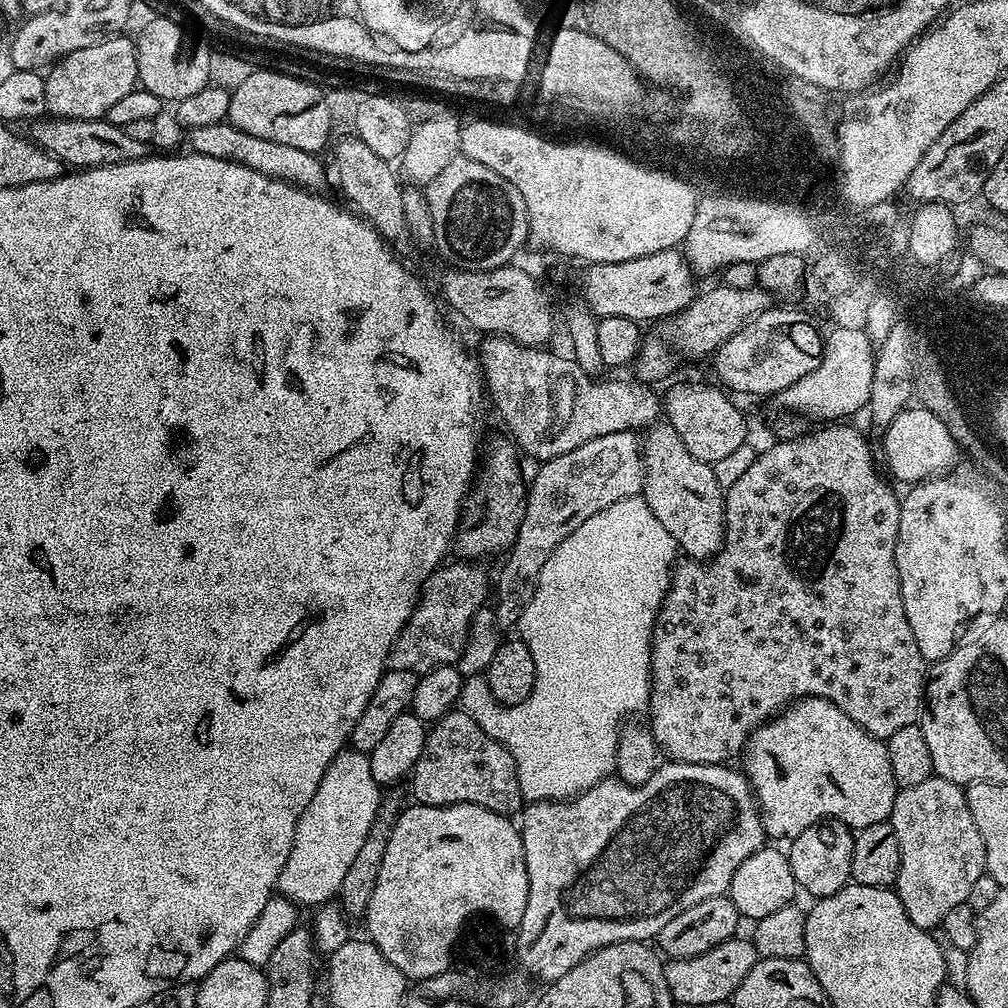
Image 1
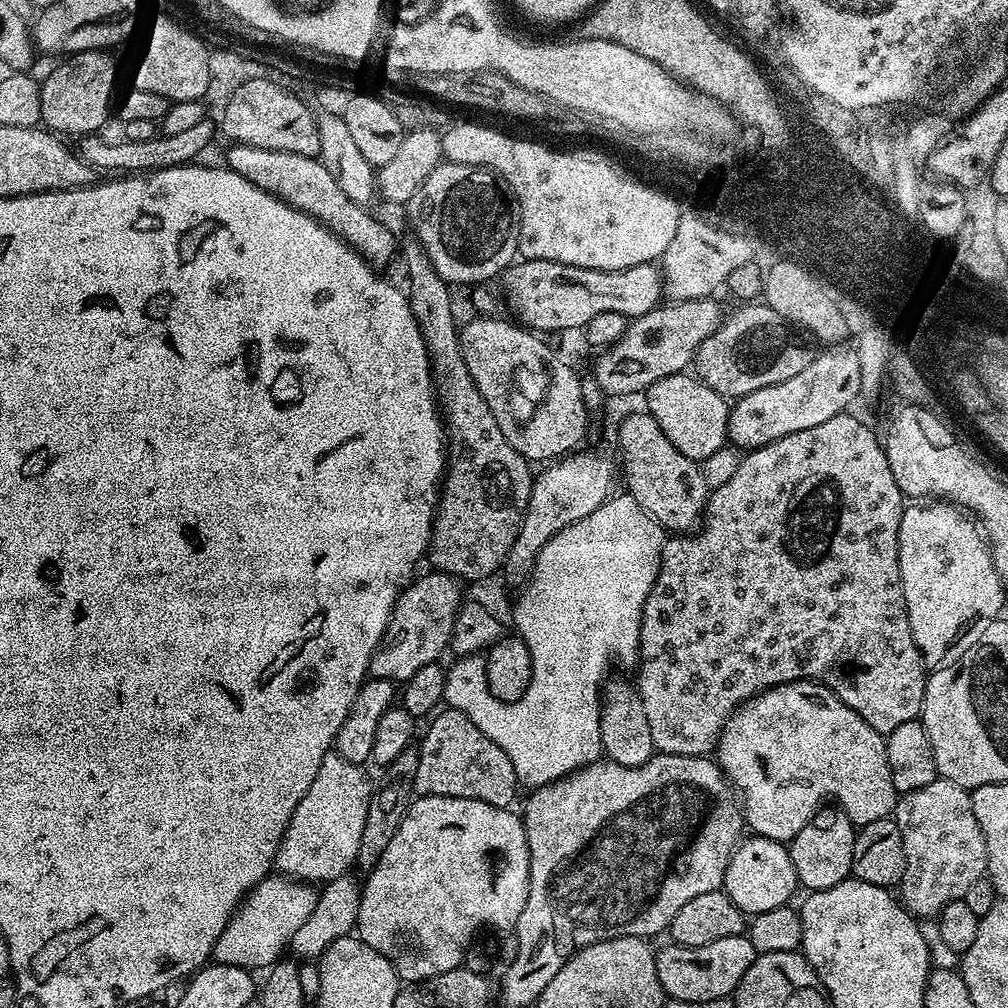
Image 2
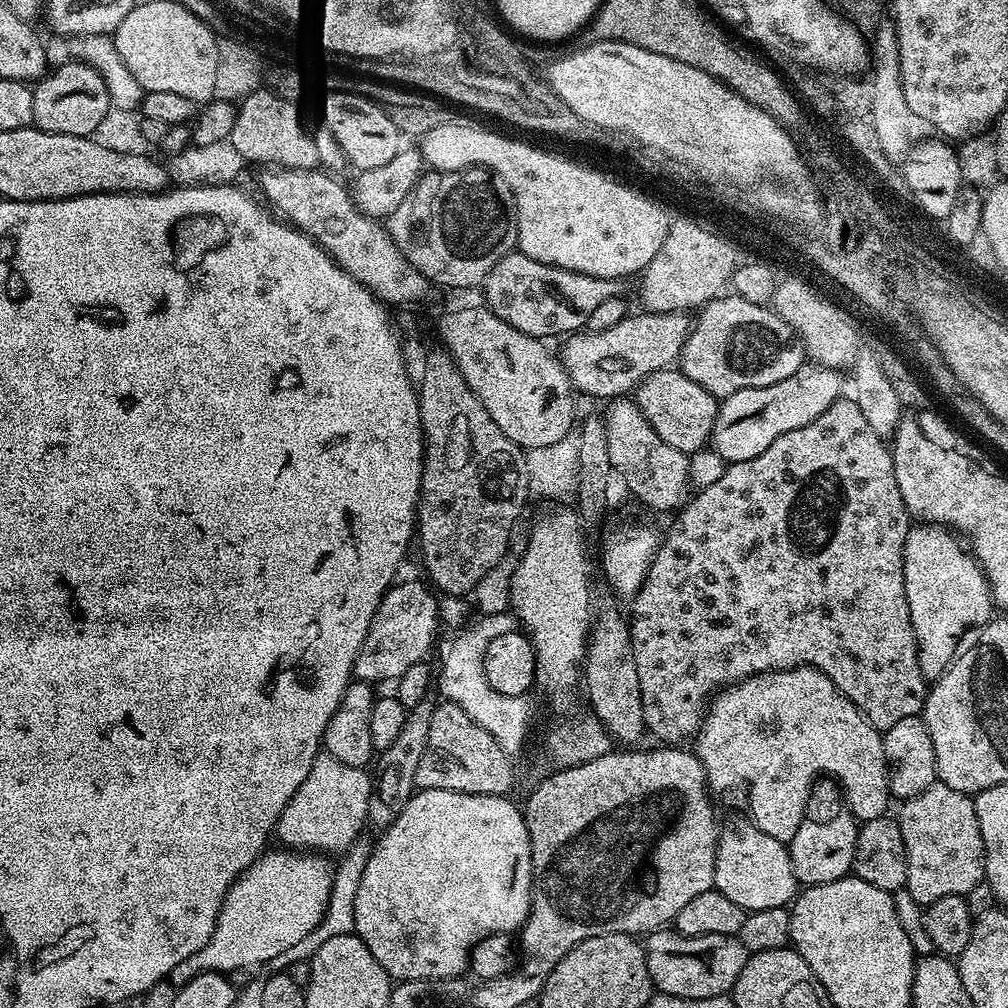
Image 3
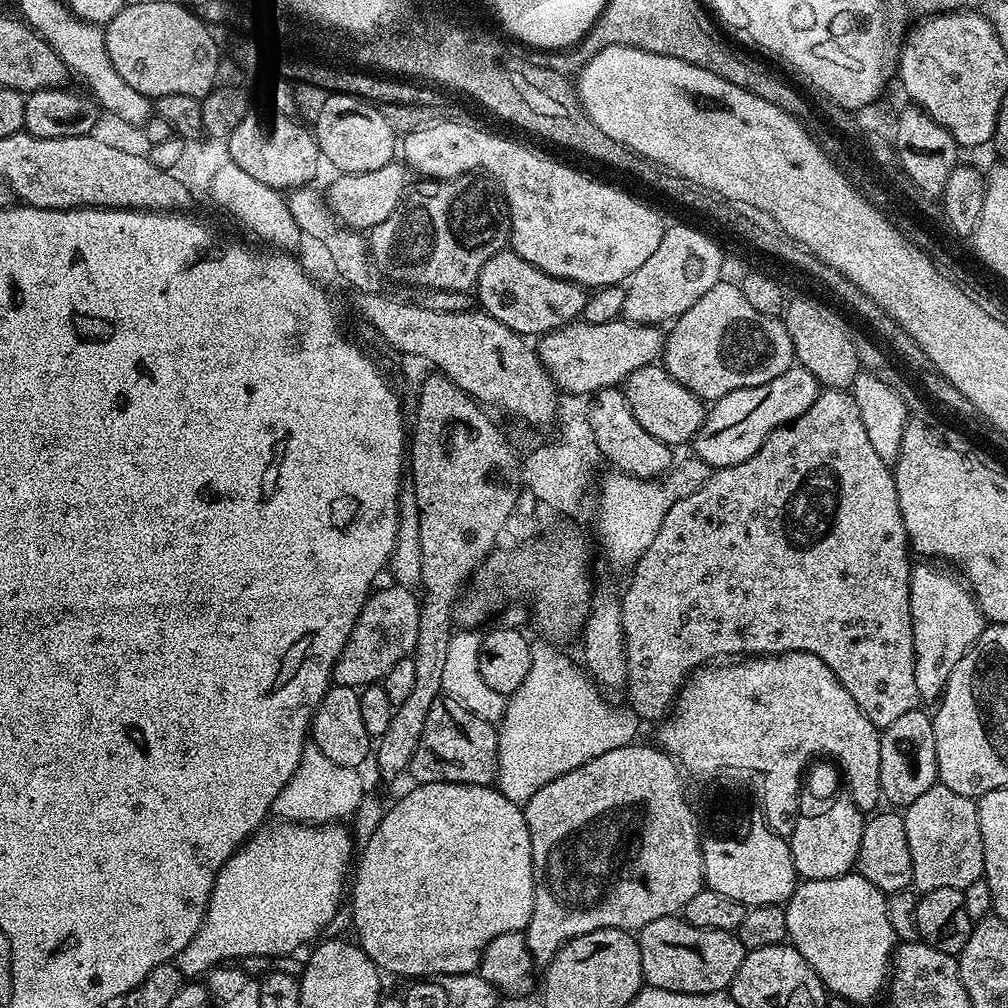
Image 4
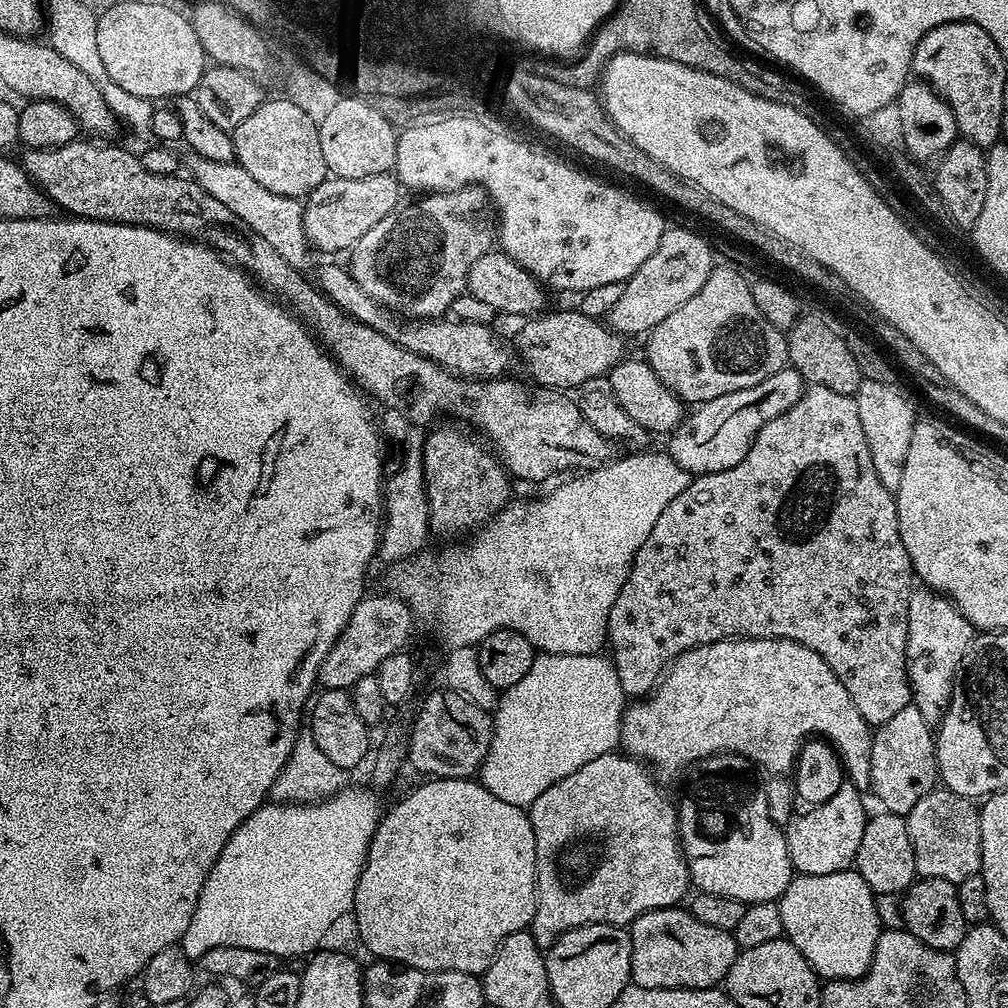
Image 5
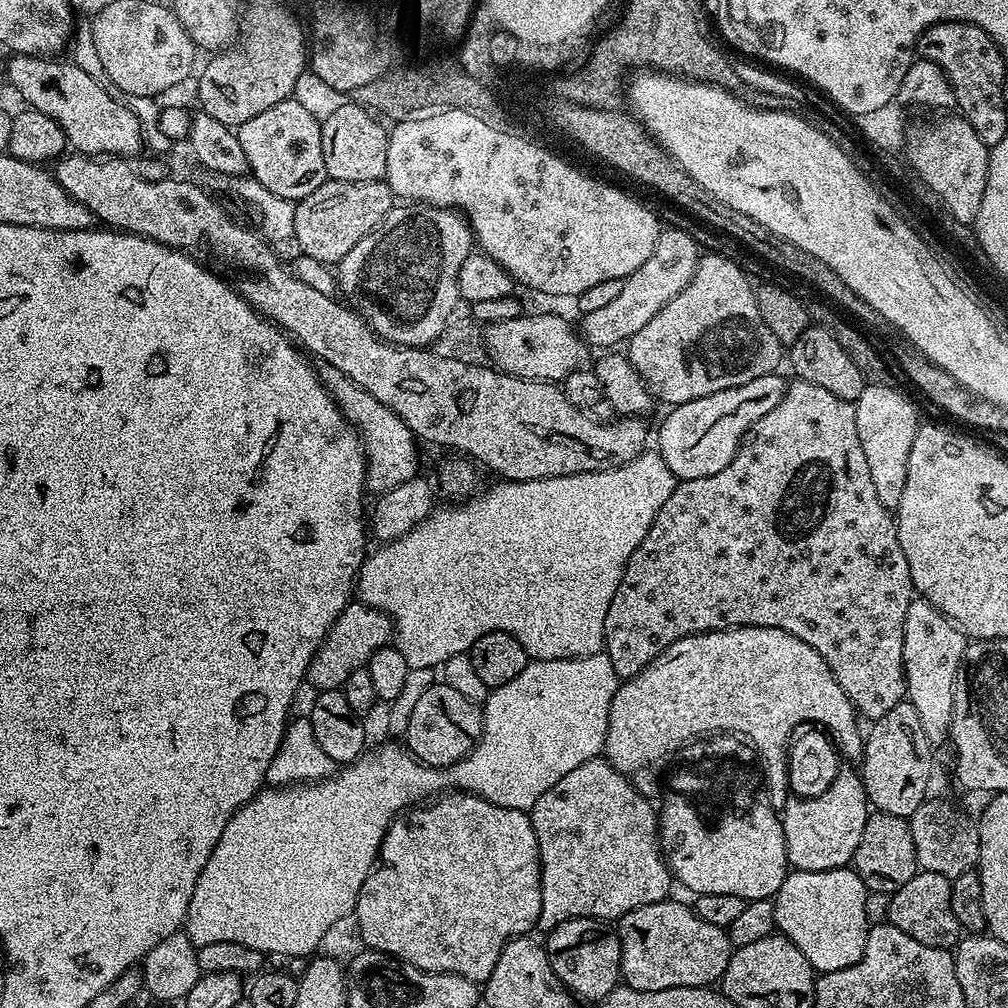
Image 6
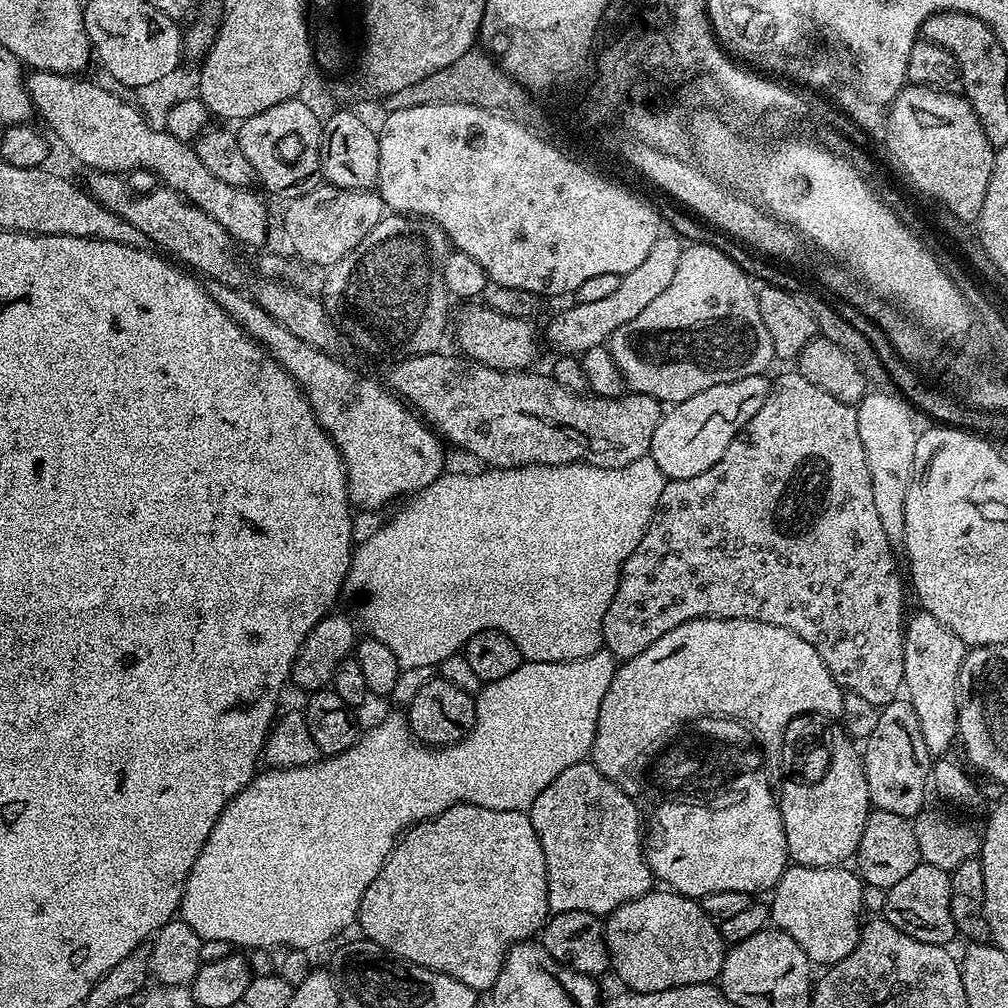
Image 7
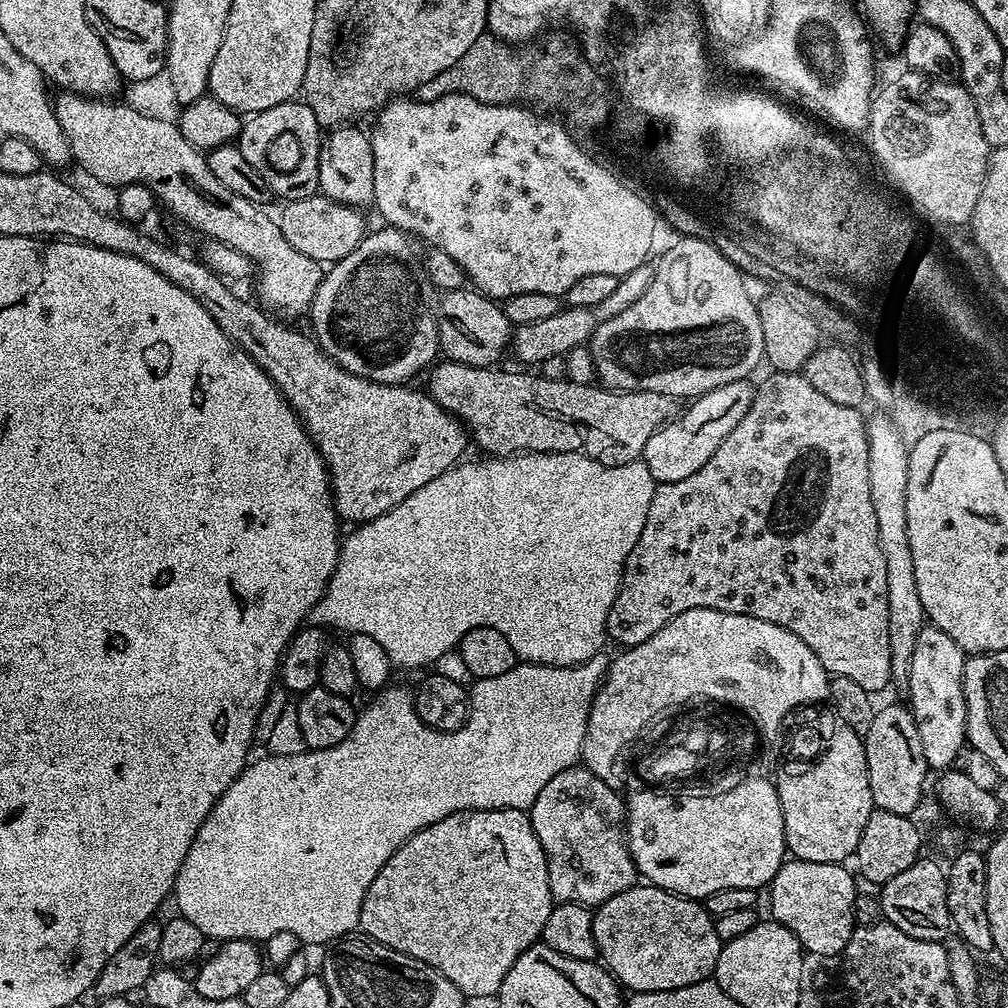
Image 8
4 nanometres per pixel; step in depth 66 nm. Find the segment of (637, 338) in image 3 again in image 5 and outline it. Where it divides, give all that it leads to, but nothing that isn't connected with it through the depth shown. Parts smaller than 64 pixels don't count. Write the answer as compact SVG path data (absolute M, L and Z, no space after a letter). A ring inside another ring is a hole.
M578 310L550 312L529 319L525 323L529 324L516 336L515 355L520 355L529 374L540 383L537 385L548 390L575 390L590 378L608 376L625 355L625 341L597 317Z

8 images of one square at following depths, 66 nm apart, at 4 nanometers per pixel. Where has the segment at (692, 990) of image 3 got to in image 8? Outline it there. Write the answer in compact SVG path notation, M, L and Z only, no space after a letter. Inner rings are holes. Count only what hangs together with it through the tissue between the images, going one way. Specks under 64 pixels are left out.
M647 882L630 890L622 890L622 894L614 894L614 898L599 904L592 912L592 929L599 959L632 994L673 992L682 986L694 986L709 979L715 973L718 954L722 947L722 941L716 933L715 919L701 901L689 900L687 896L675 896L673 892L656 888Z

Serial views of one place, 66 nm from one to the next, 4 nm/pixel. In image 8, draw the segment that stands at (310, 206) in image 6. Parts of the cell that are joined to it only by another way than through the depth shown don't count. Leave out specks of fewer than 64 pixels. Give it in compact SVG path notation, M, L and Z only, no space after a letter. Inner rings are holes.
M317 194L287 201L283 205L278 223L282 230L282 238L298 250L298 254L306 254L306 258L314 258L321 266L331 266L336 261L346 258L350 250L364 241L364 212L358 208L351 208L348 204L334 202L328 196Z

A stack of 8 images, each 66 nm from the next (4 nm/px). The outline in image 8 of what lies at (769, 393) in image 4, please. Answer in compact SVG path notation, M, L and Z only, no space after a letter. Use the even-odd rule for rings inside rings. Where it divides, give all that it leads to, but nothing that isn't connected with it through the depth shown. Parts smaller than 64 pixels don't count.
M747 379L735 380L726 386L718 386L705 396L695 397L688 409L681 411L676 419L669 420L663 428L658 429L646 442L643 462L650 470L657 485L682 482L682 478L690 478L702 466L706 466L710 454L722 446L722 438L742 422L746 410L750 410L750 402L754 402L756 388L748 385Z

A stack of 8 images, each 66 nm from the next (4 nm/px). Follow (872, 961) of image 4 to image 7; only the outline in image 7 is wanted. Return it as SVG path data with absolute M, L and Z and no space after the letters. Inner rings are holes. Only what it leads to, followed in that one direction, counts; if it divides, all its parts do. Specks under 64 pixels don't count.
M792 864L785 868L782 878L771 889L770 920L775 927L790 934L798 946L802 946L813 965L831 966L842 962L842 958L858 946L863 891L862 881L851 867L811 868Z

